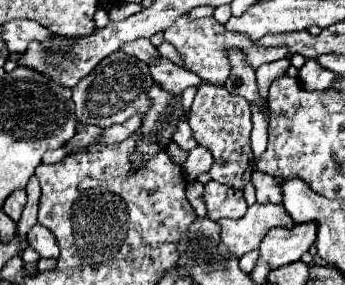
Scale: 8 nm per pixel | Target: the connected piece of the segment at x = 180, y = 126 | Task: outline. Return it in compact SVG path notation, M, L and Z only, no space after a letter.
M183 113L177 124L177 132L173 134L173 140L175 140L183 150L191 150L191 148L195 148L195 144L197 144L197 142L193 140L193 136L191 136L191 128L189 128L189 124L185 119L185 113Z

